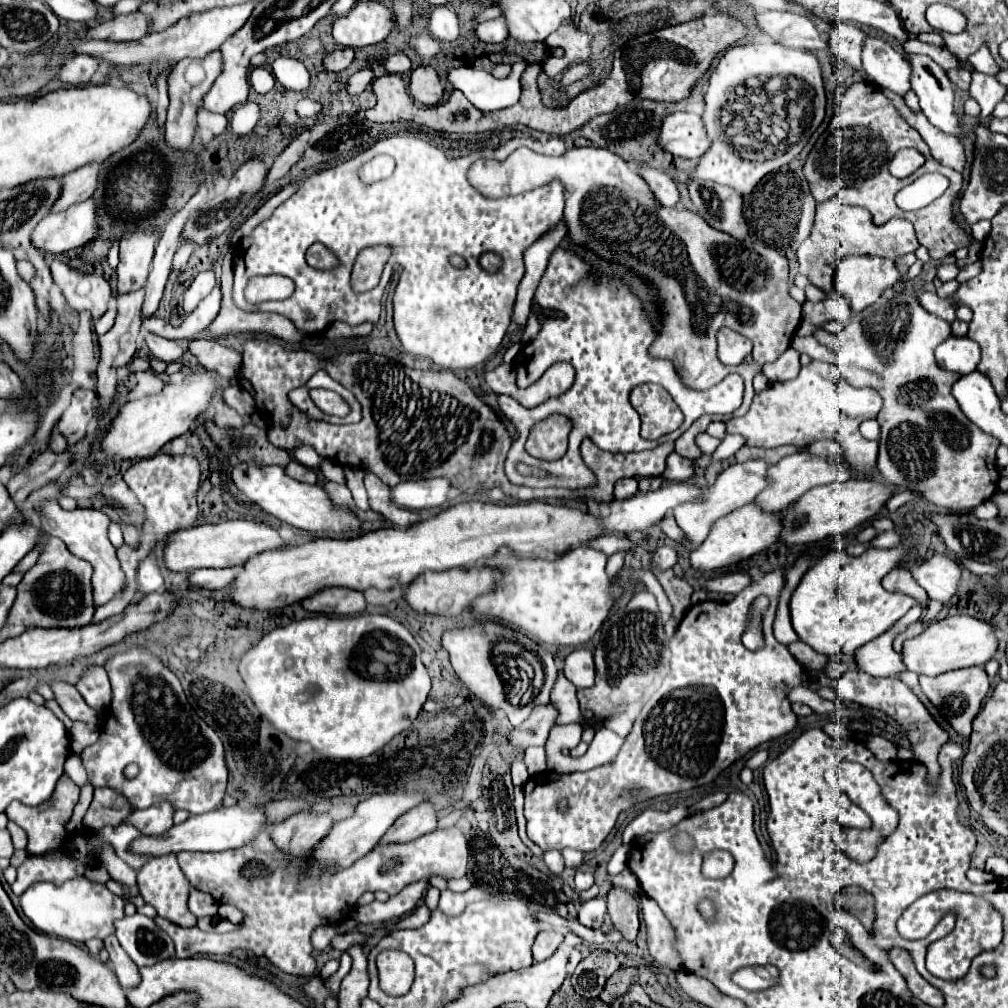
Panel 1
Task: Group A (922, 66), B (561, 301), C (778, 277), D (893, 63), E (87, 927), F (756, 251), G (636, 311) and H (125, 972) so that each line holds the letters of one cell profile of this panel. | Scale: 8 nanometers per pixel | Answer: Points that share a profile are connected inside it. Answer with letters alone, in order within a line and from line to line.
A
B G
C F
D
E
H

